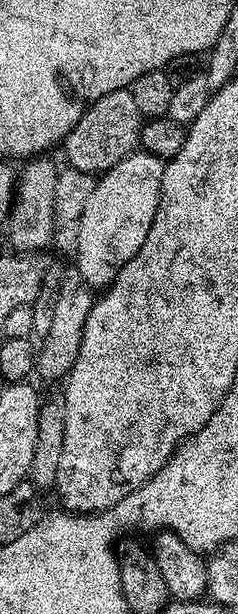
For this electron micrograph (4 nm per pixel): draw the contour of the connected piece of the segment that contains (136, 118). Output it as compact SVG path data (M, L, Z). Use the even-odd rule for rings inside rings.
M132 88L103 95L103 99L85 108L79 123L75 123L75 127L71 127L71 131L65 136L63 150L65 149L67 165L94 175L106 173L111 167L115 167L115 163L138 148L142 124L143 118L135 103Z

